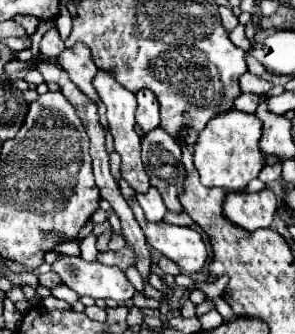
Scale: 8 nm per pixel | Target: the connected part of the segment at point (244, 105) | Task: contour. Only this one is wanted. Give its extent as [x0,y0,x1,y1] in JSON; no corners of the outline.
[234,93,260,113]

